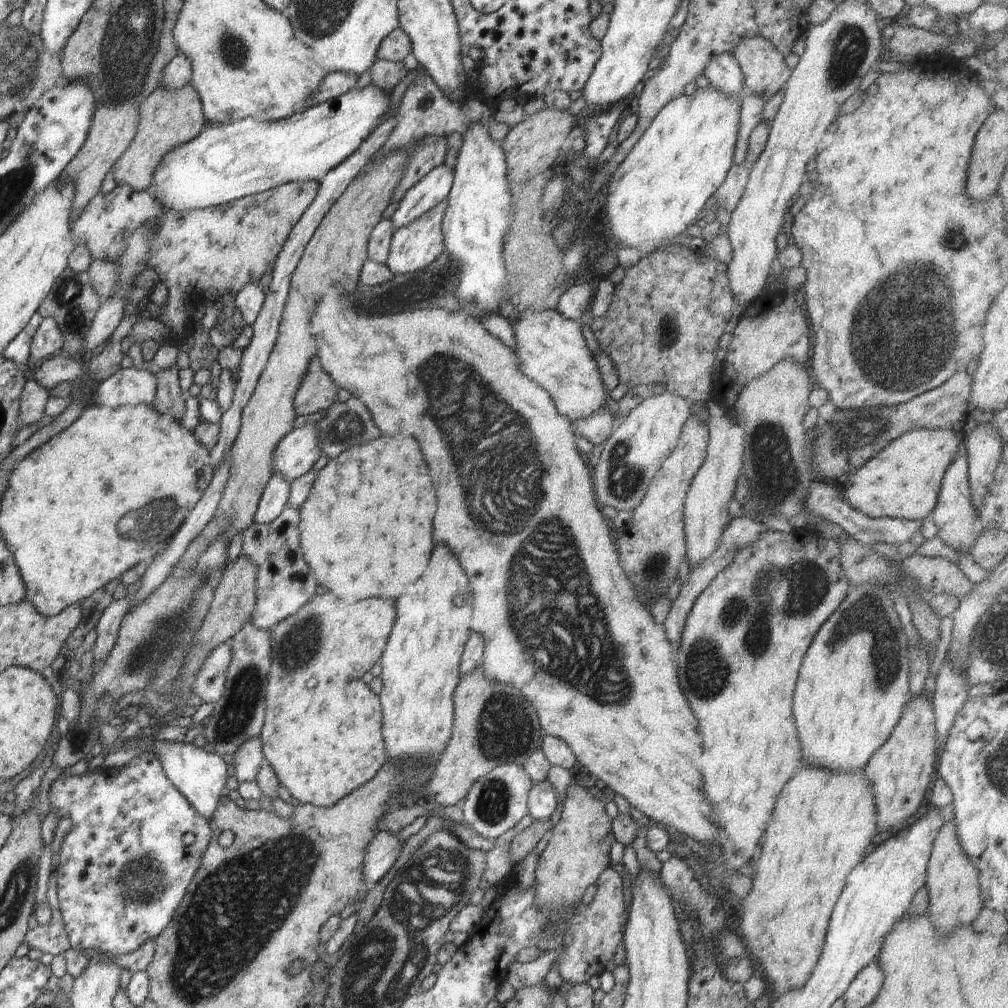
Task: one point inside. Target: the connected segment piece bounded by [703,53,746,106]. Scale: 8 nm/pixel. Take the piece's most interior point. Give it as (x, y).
(723, 72)

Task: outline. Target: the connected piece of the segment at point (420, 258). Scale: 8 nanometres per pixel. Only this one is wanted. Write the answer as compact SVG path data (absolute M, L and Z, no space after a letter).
M447 199L434 205L425 215L419 216L413 223L395 229L389 248L387 267L394 273L414 273L426 268L445 252L442 221L447 209Z

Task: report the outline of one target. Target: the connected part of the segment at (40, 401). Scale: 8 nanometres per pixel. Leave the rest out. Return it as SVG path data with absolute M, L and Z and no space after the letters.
M30 376L25 382L17 412L20 430L25 426L38 424L45 420L45 404L49 398L49 392Z

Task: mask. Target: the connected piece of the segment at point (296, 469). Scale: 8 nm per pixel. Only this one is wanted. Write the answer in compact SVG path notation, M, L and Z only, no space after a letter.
M315 424L292 429L278 442L272 453L273 475L278 472L290 483L310 472L310 468L322 455Z

